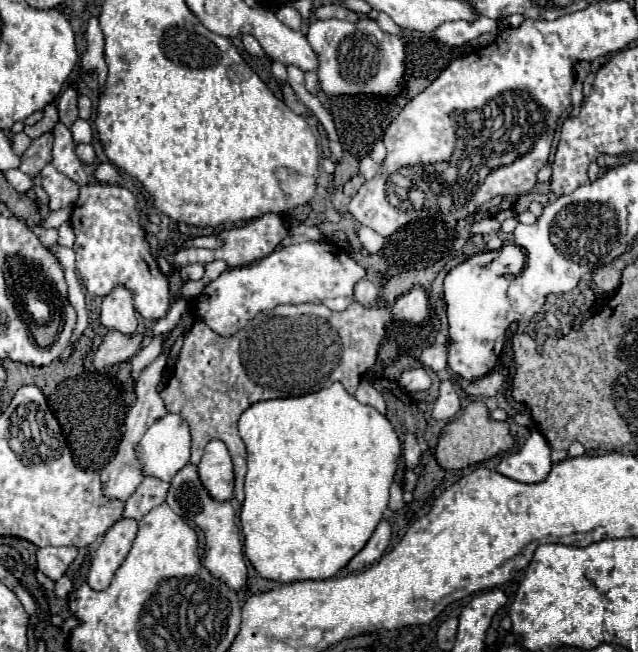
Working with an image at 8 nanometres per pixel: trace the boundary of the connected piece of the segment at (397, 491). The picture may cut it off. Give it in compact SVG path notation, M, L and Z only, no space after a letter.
M394 482L392 484L392 488L390 488L390 504L388 504L388 508L390 510L394 510L394 512L398 512L398 510L402 510L404 508L404 500L402 500L402 488Z

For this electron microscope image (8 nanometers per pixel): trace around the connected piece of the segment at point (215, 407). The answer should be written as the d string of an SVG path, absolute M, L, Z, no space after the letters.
M414 286L410 292L402 294L392 306L372 306L366 308L358 302L352 302L350 308L342 312L334 312L324 304L296 304L296 306L276 306L270 312L258 314L250 320L240 332L230 338L224 338L210 330L204 322L196 322L194 328L186 334L178 362L174 366L174 374L168 386L160 392L166 410L172 414L180 414L192 434L192 456L190 462L198 464L208 440L222 440L232 456L234 474L236 474L236 490L234 498L238 502L244 500L244 476L246 476L246 446L238 434L238 418L240 414L254 402L268 398L288 398L302 396L308 392L322 390L330 386L334 380L342 382L344 388L354 394L360 382L360 376L376 362L376 354L380 344L384 342L387 324L392 320L403 320L416 325L422 324L429 315L429 300L422 286Z

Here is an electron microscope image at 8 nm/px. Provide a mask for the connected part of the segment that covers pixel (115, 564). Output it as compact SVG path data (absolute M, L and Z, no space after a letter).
M130 518L118 520L114 526L108 528L100 546L94 550L90 560L88 572L88 586L92 590L106 590L114 572L120 568L124 558L128 556L132 542L136 538L138 522Z

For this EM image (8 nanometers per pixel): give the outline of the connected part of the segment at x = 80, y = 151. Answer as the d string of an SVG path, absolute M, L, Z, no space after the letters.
M78 144L75 146L76 154L84 164L94 164L96 162L96 154L92 145Z

